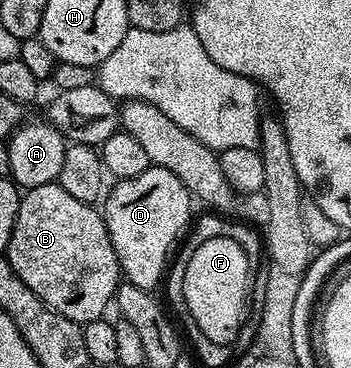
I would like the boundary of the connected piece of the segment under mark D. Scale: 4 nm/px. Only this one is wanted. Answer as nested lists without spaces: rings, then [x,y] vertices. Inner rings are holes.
[[[149,166],[140,176],[123,178],[113,185],[104,198],[104,217],[121,277],[136,288],[153,291],[154,285],[163,281],[168,259],[191,221],[192,195],[172,172],[159,166]]]

